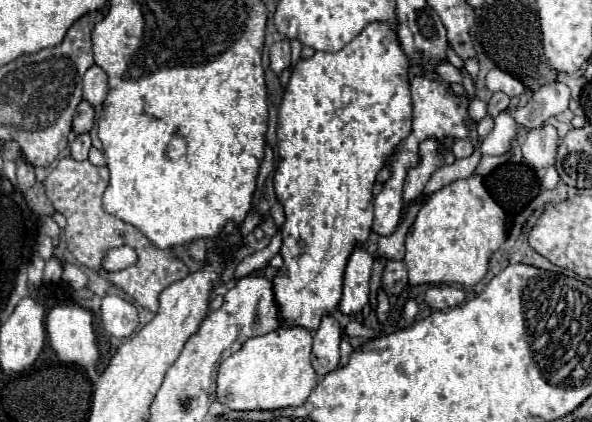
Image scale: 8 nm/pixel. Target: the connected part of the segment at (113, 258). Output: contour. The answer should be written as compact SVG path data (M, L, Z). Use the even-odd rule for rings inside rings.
M122 246L122 248L114 248L108 252L108 256L104 258L104 268L108 272L116 272L116 270L132 266L134 262L136 262L136 252L128 246Z

